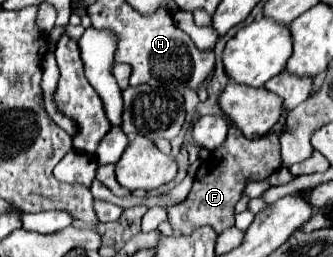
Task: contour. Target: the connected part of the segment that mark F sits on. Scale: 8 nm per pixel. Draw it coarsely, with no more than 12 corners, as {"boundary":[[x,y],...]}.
{"boundary":[[231,125],[199,167],[171,227],[233,227],[245,183],[281,165],[279,133],[245,139]]}

